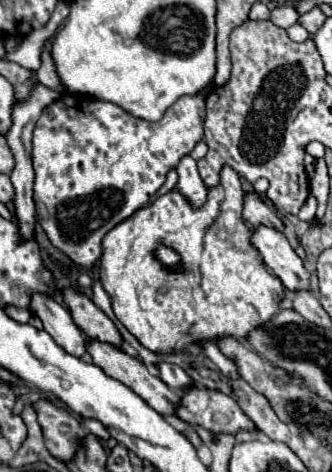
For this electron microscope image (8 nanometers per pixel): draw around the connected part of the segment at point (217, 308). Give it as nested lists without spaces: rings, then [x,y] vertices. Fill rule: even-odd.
[[[223,167],[221,183],[209,189],[205,207],[191,209],[183,195],[169,191],[103,237],[103,255],[99,261],[103,289],[111,297],[117,319],[149,351],[189,351],[189,345],[201,351],[199,343],[219,341],[223,337],[247,341],[251,331],[267,325],[281,311],[279,305],[285,299],[285,287],[281,279],[267,269],[263,259],[259,259],[259,251],[255,251],[251,243],[251,229],[243,219],[243,203],[245,191],[239,175],[231,167]],[[161,243],[179,251],[185,273],[171,273],[161,267],[153,257],[153,249]]]

